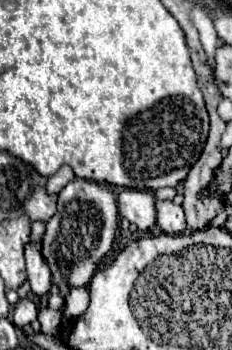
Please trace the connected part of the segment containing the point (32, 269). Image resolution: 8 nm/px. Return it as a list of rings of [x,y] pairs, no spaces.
[[[32,222],[32,244],[26,246],[26,270],[32,294],[38,298],[48,296],[50,292],[50,270],[40,254],[40,238],[44,234],[44,222]]]

